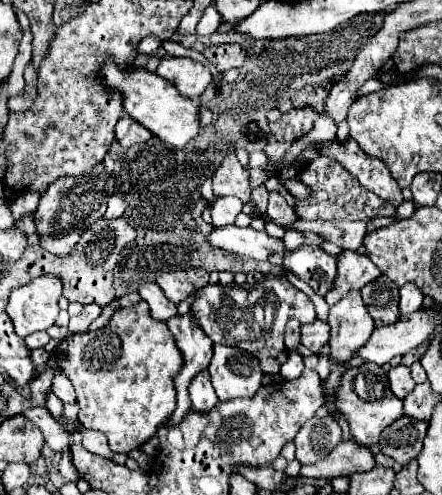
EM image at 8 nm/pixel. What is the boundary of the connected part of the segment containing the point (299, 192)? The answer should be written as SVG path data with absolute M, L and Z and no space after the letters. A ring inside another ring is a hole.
M288 179L288 181L286 181L286 189L288 189L292 195L296 195L296 197L308 197L308 195L310 195L310 189L304 187L298 179Z

